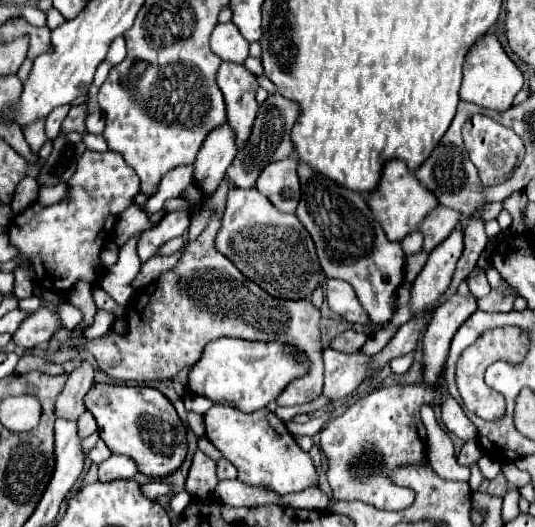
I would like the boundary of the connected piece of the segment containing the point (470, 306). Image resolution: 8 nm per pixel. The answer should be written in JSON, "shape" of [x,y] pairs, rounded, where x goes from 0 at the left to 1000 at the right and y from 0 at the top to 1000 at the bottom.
{"shape":[[[847,558],[839,569],[813,584],[813,596],[806,600],[806,611],[798,615],[791,634],[791,710],[798,729],[809,732],[824,717],[843,641],[888,588],[892,565],[884,558]]]}

